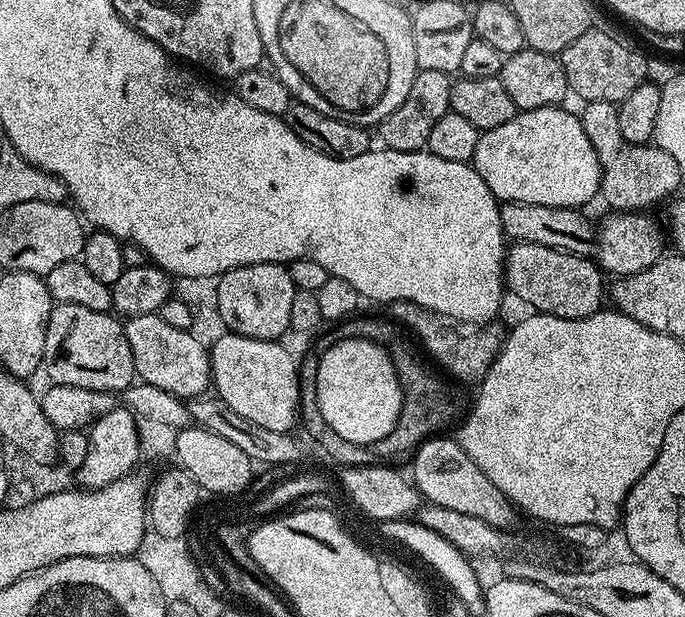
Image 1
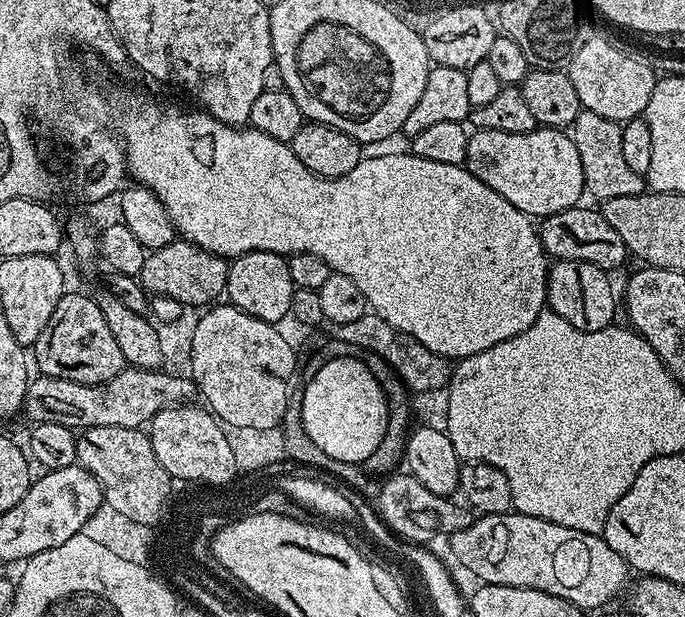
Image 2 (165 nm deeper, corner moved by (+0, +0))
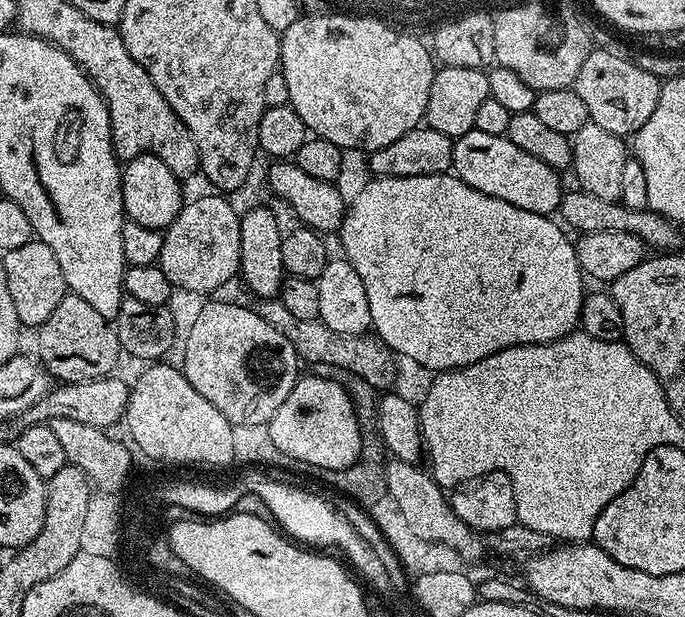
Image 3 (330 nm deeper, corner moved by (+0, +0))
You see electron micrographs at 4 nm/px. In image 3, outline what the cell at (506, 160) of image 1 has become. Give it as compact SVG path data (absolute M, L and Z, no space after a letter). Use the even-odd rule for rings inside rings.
M471 128L466 134L455 137L451 171L466 182L466 186L474 186L474 190L490 194L490 198L502 198L502 202L510 202L510 206L518 206L518 210L548 216L560 207L561 173L542 162L542 158L534 158L534 154L526 154L526 150L514 146L507 135L482 134L482 130Z

